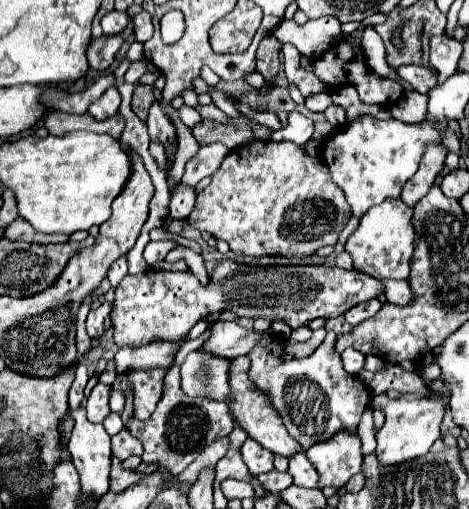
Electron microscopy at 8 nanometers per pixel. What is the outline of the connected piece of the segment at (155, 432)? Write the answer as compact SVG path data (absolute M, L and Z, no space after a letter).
M172 366L164 378L164 394L154 414L144 422L130 418L128 430L142 442L144 462L158 462L162 470L180 474L202 452L206 444L228 436L232 428L234 420L230 416L230 408L224 402L186 396L180 388L180 368Z

